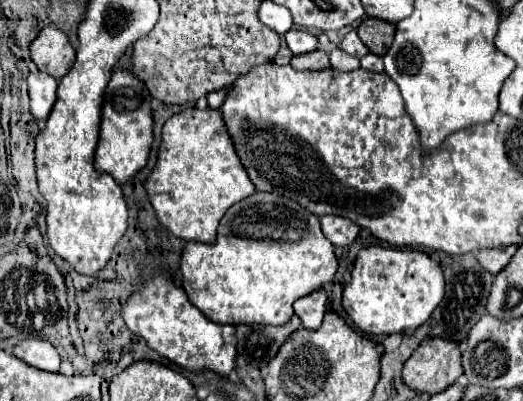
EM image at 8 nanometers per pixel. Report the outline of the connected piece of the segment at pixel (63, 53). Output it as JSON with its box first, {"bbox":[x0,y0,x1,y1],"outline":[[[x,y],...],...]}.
{"bbox":[31,25,75,81],"outline":[[[45,25],[37,39],[31,43],[31,61],[39,71],[59,81],[73,67],[75,49],[61,29],[55,25]]]}

